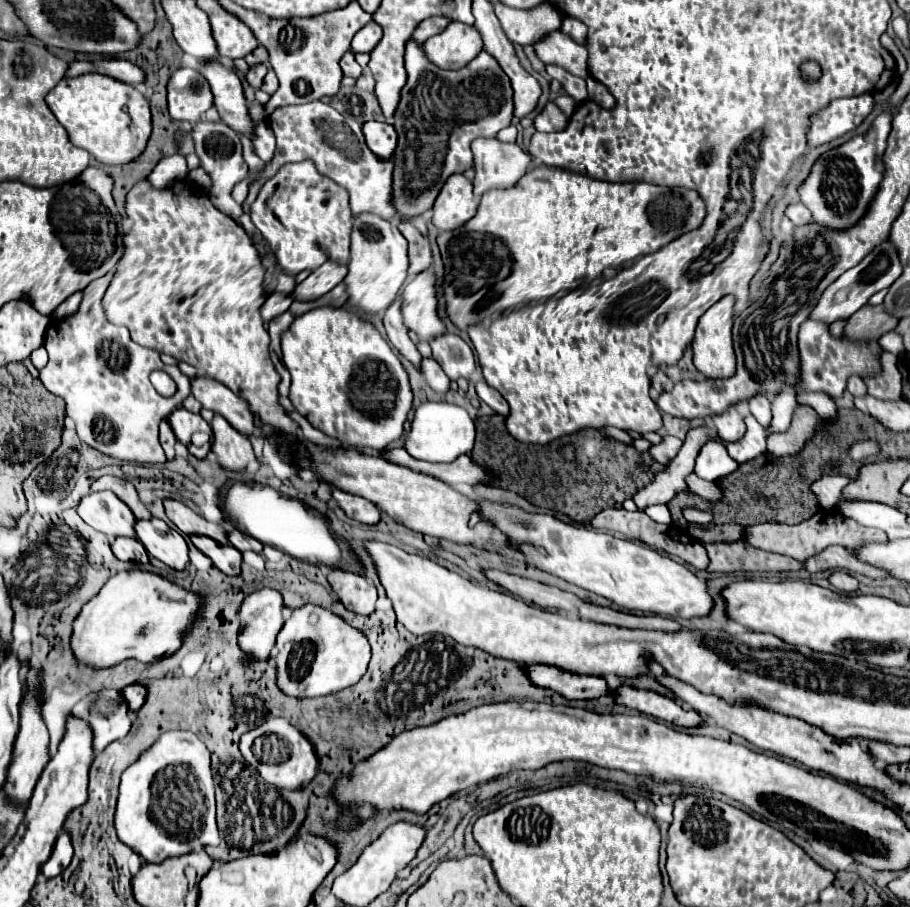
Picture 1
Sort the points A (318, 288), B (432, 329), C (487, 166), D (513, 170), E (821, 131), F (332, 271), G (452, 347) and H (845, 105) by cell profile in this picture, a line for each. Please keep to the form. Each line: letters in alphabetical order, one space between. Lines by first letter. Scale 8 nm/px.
A F
B
C D
E H
G

